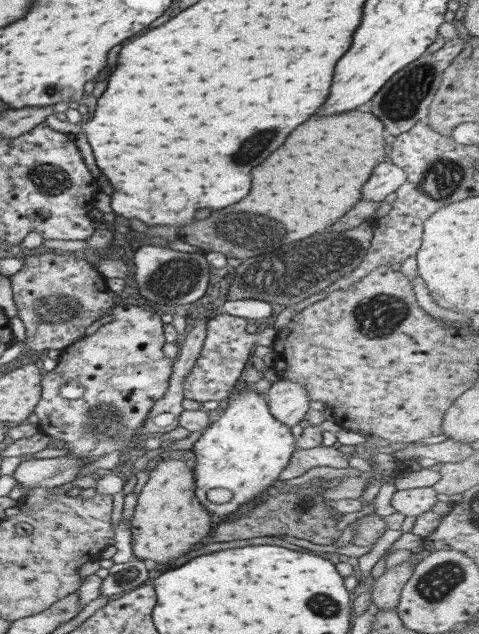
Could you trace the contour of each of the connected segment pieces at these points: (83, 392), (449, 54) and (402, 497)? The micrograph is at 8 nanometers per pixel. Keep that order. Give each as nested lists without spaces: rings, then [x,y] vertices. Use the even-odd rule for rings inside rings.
[[[114,305],[109,313],[112,317],[110,322],[101,324],[95,332],[89,336],[83,336],[78,341],[72,342],[61,350],[56,359],[56,365],[52,370],[43,372],[40,387],[40,400],[35,406],[34,413],[38,420],[47,420],[43,426],[51,428],[61,428],[57,420],[71,420],[71,426],[85,428],[85,422],[89,422],[89,410],[91,408],[109,408],[117,416],[123,418],[123,426],[127,430],[127,438],[137,438],[140,443],[146,438],[147,434],[135,434],[135,430],[141,428],[143,422],[149,414],[149,410],[155,405],[156,401],[163,398],[169,384],[171,376],[171,364],[174,359],[165,357],[161,347],[165,344],[163,327],[160,316],[156,313],[144,310],[136,305]]]
[[[457,36],[451,38],[432,54],[421,55],[385,81],[377,94],[370,98],[371,108],[369,110],[379,119],[379,123],[383,126],[385,132],[389,132],[392,137],[397,137],[399,134],[410,130],[417,122],[421,121],[427,124],[429,102],[439,88],[443,71],[461,52],[461,48],[463,48],[463,40]]]
[[[433,487],[410,488],[405,490],[396,490],[390,498],[390,505],[395,509],[395,512],[400,512],[404,516],[414,516],[422,512],[430,510],[435,504]]]

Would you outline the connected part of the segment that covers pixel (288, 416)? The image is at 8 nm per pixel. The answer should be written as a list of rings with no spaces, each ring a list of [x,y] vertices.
[[[277,378],[271,384],[265,394],[265,400],[269,414],[287,427],[304,418],[309,402],[305,386],[285,378]]]

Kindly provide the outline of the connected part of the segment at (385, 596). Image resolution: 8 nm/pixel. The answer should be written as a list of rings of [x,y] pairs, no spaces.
[[[410,552],[409,556],[393,567],[386,567],[379,577],[371,581],[370,600],[383,611],[389,611],[390,608],[396,607],[402,586],[413,572],[413,562],[415,554]]]

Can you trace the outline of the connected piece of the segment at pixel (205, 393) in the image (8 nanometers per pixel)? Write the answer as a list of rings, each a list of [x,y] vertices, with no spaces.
[[[219,313],[207,320],[205,338],[199,356],[185,377],[183,377],[183,399],[197,401],[201,404],[213,401],[223,404],[231,398],[233,386],[241,376],[241,370],[249,358],[249,354],[257,345],[272,346],[276,330],[271,328],[262,332],[249,333],[245,331],[247,322],[244,318]]]

